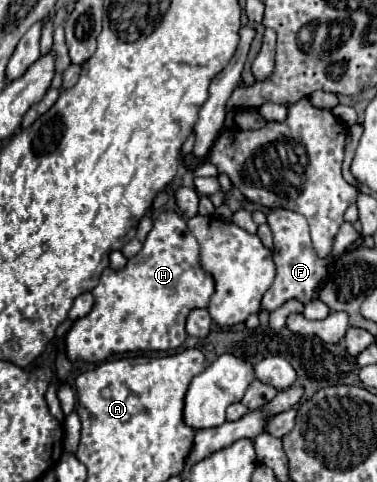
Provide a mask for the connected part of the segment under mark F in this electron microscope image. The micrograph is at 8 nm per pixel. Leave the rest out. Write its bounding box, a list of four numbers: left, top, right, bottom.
[261,209,359,311]

